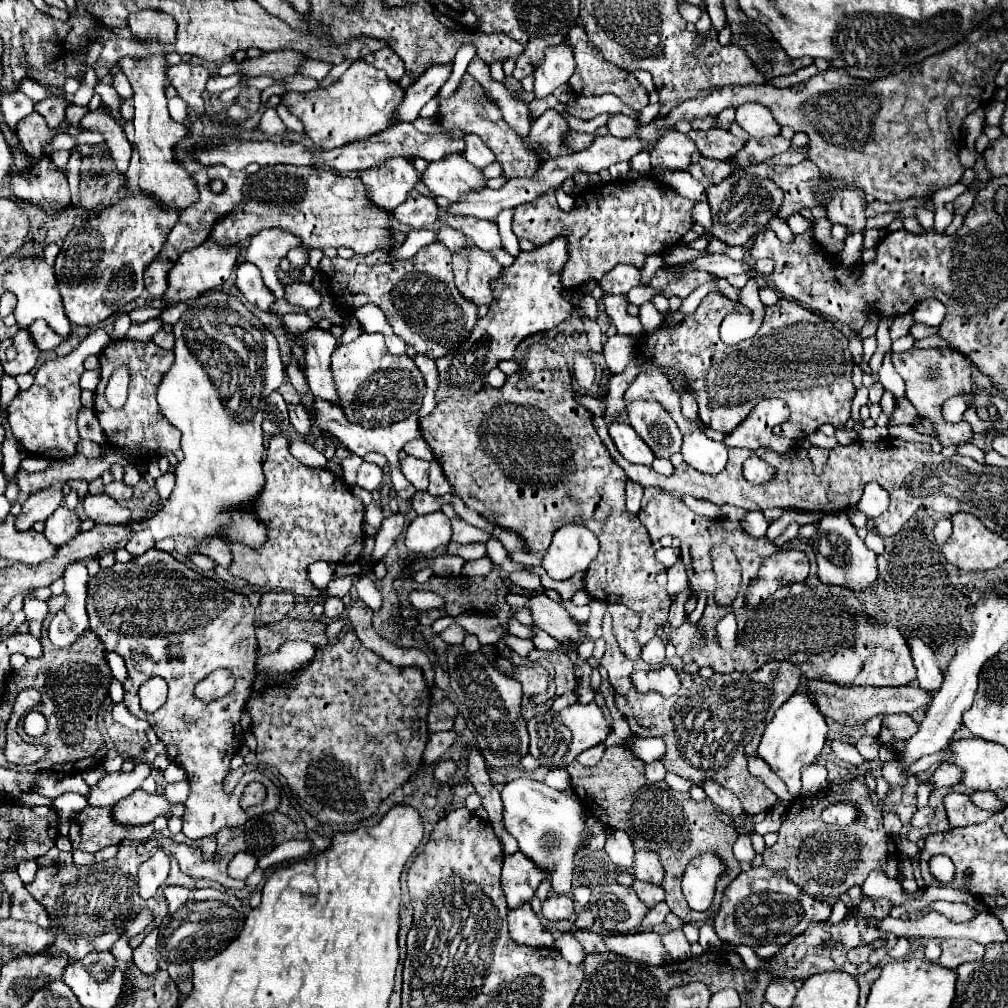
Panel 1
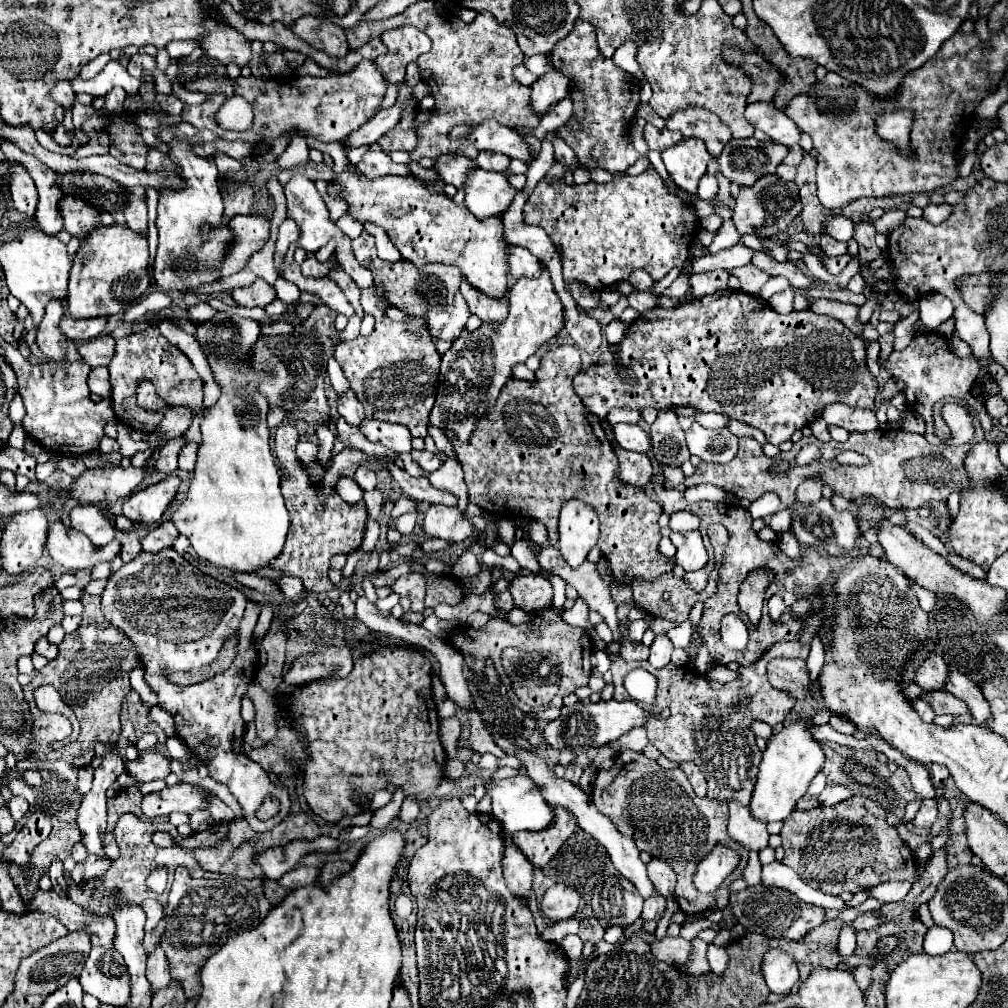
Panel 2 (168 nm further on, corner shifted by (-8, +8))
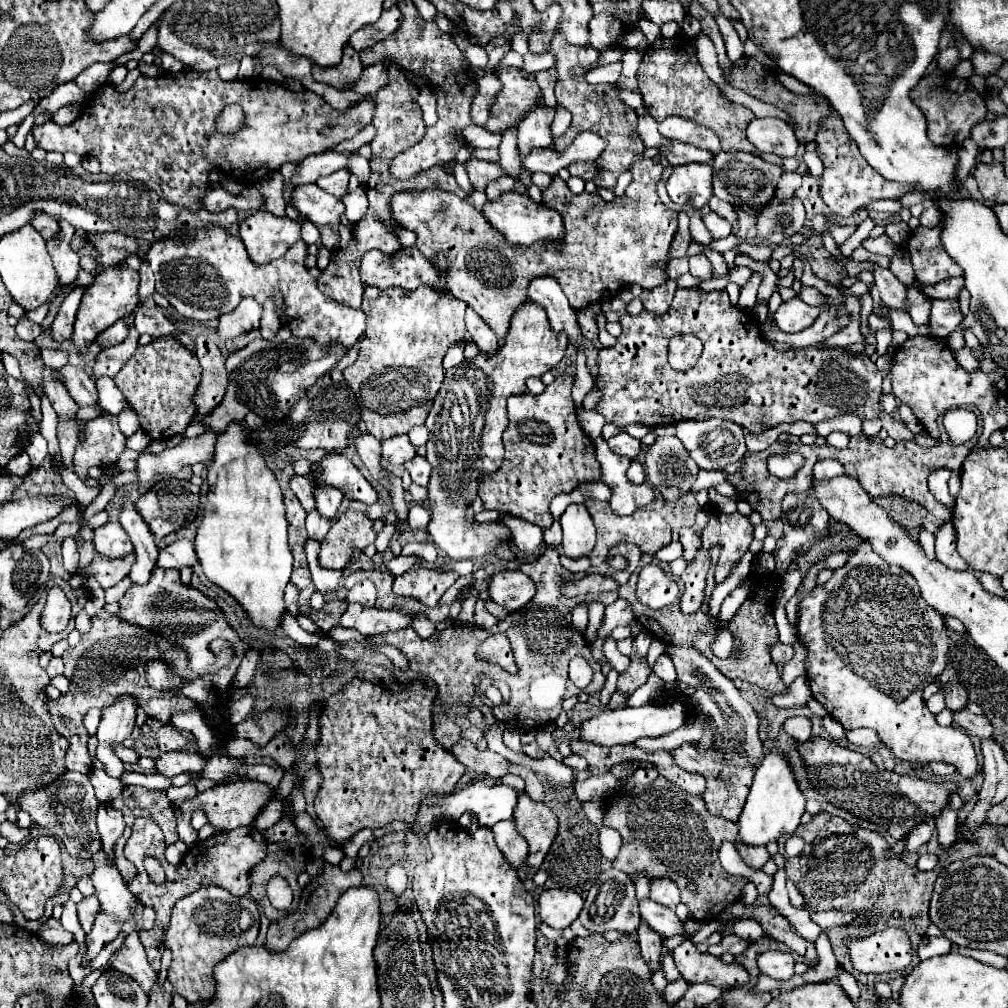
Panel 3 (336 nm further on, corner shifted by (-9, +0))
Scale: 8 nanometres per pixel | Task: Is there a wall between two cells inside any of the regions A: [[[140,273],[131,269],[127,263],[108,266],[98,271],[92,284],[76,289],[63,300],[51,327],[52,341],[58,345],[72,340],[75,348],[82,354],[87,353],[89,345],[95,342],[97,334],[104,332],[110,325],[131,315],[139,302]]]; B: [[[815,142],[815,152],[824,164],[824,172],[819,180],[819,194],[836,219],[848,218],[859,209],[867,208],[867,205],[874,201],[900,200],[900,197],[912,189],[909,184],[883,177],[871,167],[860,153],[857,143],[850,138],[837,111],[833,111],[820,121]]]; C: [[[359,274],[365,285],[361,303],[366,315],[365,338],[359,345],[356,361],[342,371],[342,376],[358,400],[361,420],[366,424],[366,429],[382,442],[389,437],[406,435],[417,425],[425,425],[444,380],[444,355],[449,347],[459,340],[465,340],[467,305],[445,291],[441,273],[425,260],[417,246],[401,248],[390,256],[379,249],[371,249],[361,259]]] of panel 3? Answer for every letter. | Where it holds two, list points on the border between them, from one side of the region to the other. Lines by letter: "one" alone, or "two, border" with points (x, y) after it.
A: two, border (84, 287), (72, 323), (71, 338)
B: one
C: two, border (365, 286), (400, 286), (412, 290), (426, 284), (436, 291), (444, 291)

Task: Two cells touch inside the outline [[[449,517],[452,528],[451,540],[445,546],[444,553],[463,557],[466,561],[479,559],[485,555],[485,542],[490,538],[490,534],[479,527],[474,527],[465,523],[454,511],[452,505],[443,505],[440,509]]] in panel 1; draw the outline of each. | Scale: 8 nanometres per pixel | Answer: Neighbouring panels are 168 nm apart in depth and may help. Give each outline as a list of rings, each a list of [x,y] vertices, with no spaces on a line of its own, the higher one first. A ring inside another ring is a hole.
[[[443,505],[440,510],[449,517],[451,522],[452,535],[450,542],[466,544],[477,541],[485,544],[490,538],[490,534],[487,533],[487,531],[483,531],[483,529],[479,529],[479,527],[474,527],[473,525],[469,525],[469,523],[465,523],[465,521],[455,513],[452,505]]]
[[[474,541],[474,543],[453,543],[449,542],[447,546],[445,546],[444,553],[450,555],[457,555],[459,557],[463,557],[466,561],[471,559],[479,559],[485,555],[485,546],[483,542]]]

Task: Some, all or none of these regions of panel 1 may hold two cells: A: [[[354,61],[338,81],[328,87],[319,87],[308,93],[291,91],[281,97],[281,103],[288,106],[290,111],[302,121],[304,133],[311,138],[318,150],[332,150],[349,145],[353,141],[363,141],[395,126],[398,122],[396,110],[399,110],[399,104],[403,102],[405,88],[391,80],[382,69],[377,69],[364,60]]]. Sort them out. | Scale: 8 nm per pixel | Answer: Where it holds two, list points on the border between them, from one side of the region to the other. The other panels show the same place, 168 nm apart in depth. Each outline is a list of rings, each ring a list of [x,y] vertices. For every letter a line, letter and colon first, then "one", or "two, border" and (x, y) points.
A: one

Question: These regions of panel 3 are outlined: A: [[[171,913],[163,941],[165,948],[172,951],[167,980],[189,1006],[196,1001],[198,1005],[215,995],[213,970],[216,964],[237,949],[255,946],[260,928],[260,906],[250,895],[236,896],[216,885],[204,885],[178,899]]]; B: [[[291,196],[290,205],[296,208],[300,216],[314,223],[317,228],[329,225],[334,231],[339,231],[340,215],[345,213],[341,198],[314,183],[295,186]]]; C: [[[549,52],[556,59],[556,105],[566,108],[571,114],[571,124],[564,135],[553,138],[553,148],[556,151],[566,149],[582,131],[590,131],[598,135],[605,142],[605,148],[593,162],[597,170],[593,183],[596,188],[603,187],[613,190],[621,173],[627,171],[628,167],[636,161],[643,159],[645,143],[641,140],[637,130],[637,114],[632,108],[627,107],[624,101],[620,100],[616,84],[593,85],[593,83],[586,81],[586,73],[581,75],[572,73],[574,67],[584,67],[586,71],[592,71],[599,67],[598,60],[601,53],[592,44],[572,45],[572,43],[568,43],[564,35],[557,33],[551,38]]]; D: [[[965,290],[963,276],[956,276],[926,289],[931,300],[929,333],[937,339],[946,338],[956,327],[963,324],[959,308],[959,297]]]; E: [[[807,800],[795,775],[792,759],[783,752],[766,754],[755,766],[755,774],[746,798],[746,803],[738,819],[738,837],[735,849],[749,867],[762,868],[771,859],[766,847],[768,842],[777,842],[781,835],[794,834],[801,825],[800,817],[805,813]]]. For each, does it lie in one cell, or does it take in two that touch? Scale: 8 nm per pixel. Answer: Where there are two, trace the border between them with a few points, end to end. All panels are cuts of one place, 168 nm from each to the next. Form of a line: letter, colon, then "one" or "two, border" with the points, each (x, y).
A: one
B: one
C: one
D: two, border (931, 300), (933, 298), (945, 298), (958, 301)
E: two, border (737, 840), (748, 844), (763, 844), (765, 846)

